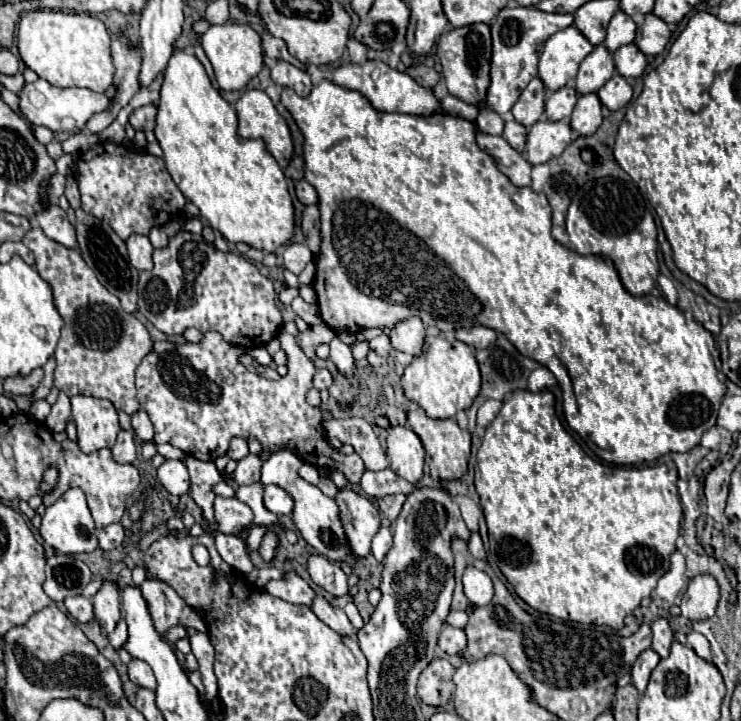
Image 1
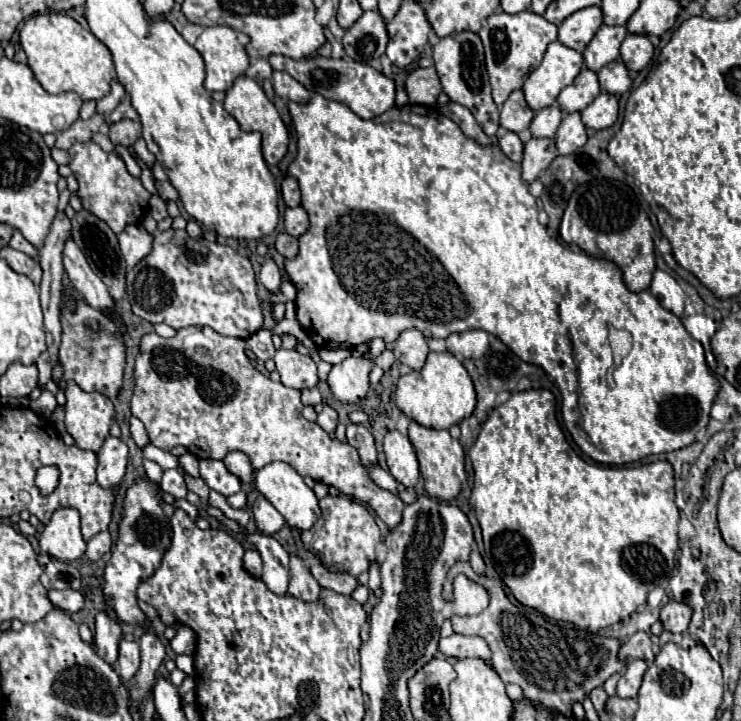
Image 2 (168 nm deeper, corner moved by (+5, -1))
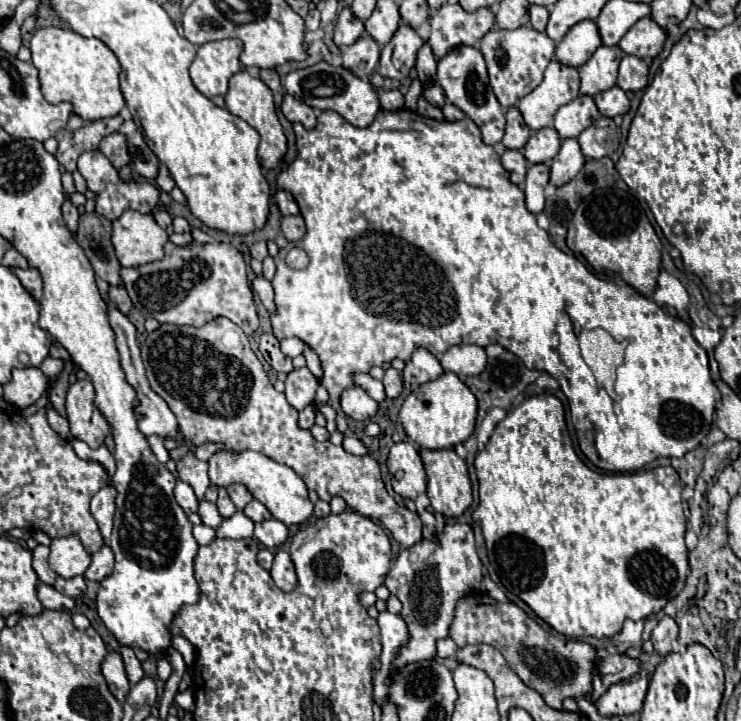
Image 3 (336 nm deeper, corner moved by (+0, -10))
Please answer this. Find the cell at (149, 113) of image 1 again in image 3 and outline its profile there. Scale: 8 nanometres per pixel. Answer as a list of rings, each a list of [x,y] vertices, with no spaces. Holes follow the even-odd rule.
[[[109,134],[101,140],[99,150],[113,162],[115,168],[123,168],[129,166],[129,146],[125,142],[125,134]]]

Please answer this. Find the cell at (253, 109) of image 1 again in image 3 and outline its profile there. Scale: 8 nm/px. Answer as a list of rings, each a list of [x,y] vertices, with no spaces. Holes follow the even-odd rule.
[[[245,70],[239,72],[237,76],[233,76],[231,84],[229,84],[229,92],[225,94],[225,106],[231,114],[243,118],[249,126],[253,126],[259,136],[261,136],[261,144],[259,144],[259,162],[263,166],[263,170],[273,170],[277,168],[277,164],[283,160],[285,152],[287,152],[287,138],[283,134],[281,122],[275,114],[275,106],[273,106],[273,94],[271,90],[259,80],[249,76]]]

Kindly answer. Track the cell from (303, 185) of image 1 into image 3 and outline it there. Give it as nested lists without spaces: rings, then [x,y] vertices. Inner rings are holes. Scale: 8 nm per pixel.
[[[279,190],[279,192],[275,194],[275,198],[277,198],[277,206],[279,206],[279,210],[281,210],[281,214],[283,214],[283,216],[289,216],[289,214],[299,214],[297,202],[295,202],[295,198],[291,196],[291,192]]]

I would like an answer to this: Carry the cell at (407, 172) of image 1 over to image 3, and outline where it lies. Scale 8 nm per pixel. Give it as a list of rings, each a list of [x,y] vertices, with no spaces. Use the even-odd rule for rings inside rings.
[[[325,110],[325,112],[319,112],[317,126],[313,130],[305,130],[305,126],[301,126],[299,122],[293,124],[293,130],[297,136],[297,158],[287,170],[283,170],[279,174],[277,184],[279,184],[279,188],[291,192],[293,198],[297,200],[301,216],[307,224],[307,234],[303,240],[291,242],[289,246],[281,248],[277,258],[275,258],[277,274],[273,280],[273,288],[275,288],[277,312],[275,312],[275,316],[271,314],[271,324],[273,324],[273,334],[279,340],[287,338],[287,336],[297,336],[317,352],[317,356],[323,364],[321,384],[329,390],[331,400],[337,402],[341,392],[345,388],[353,386],[353,380],[351,380],[353,372],[369,372],[371,366],[381,366],[383,362],[391,362],[393,358],[401,358],[407,362],[417,346],[425,346],[429,352],[435,350],[435,352],[443,354],[453,344],[479,344],[483,348],[487,344],[501,344],[509,352],[517,354],[521,358],[521,362],[525,362],[525,366],[529,366],[529,370],[547,372],[561,384],[561,388],[569,400],[571,420],[573,420],[573,426],[577,430],[579,448],[597,468],[603,471],[633,472],[633,470],[639,470],[657,458],[681,458],[687,452],[695,450],[701,444],[701,440],[709,434],[711,424],[713,424],[715,406],[721,400],[721,392],[717,390],[717,386],[711,380],[707,352],[695,342],[689,324],[685,324],[681,318],[667,316],[652,299],[640,295],[633,286],[622,282],[617,284],[613,279],[597,278],[574,255],[567,254],[563,250],[559,250],[555,244],[551,244],[549,234],[537,226],[537,216],[525,208],[523,190],[517,184],[509,182],[509,172],[501,166],[499,154],[495,152],[493,146],[487,146],[481,140],[481,132],[471,118],[463,118],[457,122],[447,122],[447,120],[437,122],[431,118],[423,118],[411,110],[399,110],[399,112],[381,110],[369,128],[355,128],[353,124],[343,120],[337,112]],[[293,246],[307,250],[309,266],[305,270],[293,270],[285,264],[285,256]],[[595,328],[607,330],[617,342],[629,340],[629,344],[625,348],[625,362],[621,368],[615,370],[613,390],[615,390],[617,398],[611,398],[603,390],[603,386],[597,384],[591,368],[585,364],[585,360],[581,356],[581,346],[579,350],[579,334],[595,330]],[[639,336],[649,336],[649,342],[645,342],[647,346],[639,346]]]

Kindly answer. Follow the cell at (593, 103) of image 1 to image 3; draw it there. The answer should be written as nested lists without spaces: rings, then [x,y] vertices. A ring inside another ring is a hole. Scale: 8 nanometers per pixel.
[[[567,138],[561,144],[559,154],[551,160],[551,182],[555,186],[561,186],[573,180],[577,172],[583,168],[583,164],[585,164],[585,156],[581,154],[581,150],[577,150],[577,140]]]

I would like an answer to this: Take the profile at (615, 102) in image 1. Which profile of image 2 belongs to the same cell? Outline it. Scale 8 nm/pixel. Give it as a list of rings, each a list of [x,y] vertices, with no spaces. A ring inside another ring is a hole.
[[[600,93],[596,101],[592,101],[592,105],[588,105],[588,109],[584,109],[580,115],[586,129],[602,131],[612,127],[618,119],[618,99],[608,97],[608,93]]]

